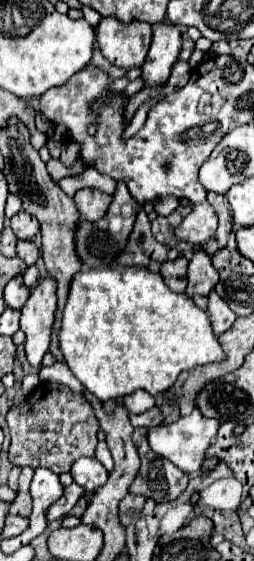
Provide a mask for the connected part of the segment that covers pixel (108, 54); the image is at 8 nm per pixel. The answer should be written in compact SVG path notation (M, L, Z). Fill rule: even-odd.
M102 19L96 29L96 41L102 55L116 67L142 67L150 49L152 27L148 23L118 23L118 19Z

